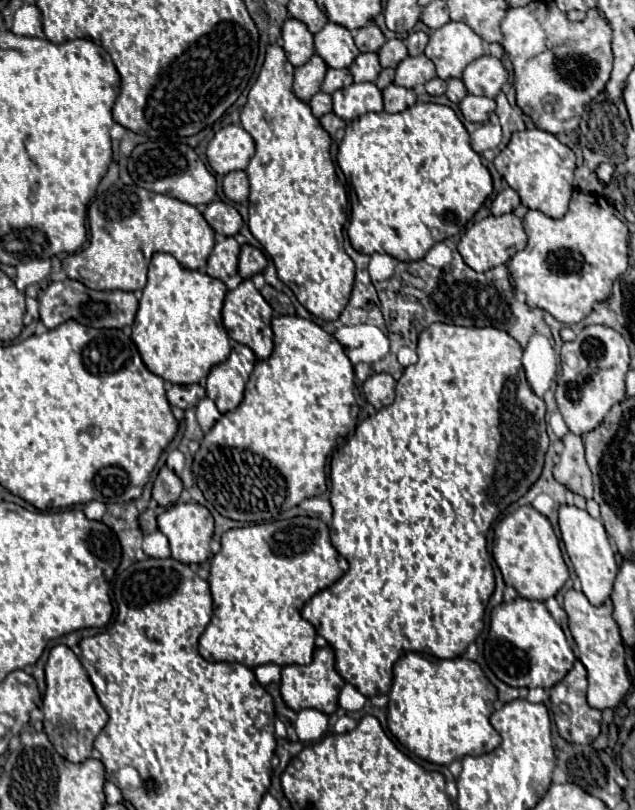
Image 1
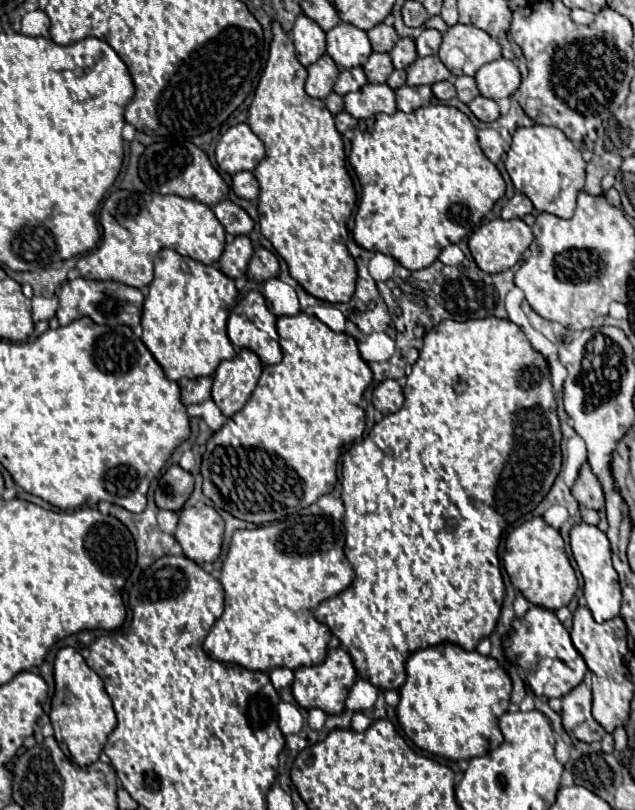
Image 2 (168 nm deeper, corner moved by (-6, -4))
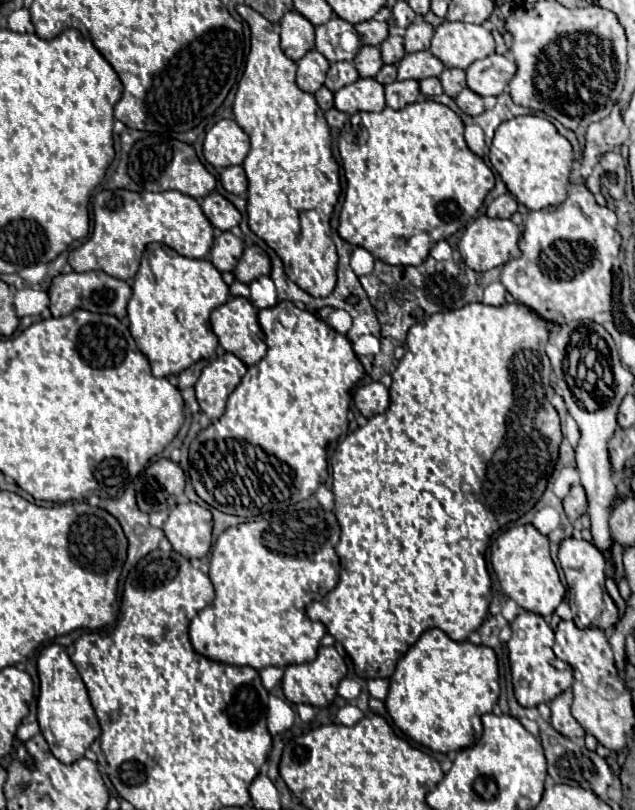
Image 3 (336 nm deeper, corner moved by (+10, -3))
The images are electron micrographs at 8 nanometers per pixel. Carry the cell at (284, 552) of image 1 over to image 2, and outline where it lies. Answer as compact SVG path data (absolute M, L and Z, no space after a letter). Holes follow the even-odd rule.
M302 515L302 521L276 521L258 529L236 531L222 563L220 583L226 593L224 613L204 639L204 651L214 661L238 663L250 671L270 671L276 667L298 669L322 663L330 641L330 629L314 619L314 609L354 579L354 569L344 555L344 527L328 515Z

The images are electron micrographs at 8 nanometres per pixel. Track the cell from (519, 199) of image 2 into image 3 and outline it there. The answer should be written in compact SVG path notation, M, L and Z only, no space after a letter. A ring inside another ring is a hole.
M504 194L504 196L498 196L490 206L488 206L488 216L490 218L510 218L514 212L516 212L516 198L512 194Z

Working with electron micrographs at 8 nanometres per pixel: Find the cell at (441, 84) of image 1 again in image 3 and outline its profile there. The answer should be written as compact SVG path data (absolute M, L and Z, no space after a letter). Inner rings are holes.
M424 78L422 82L420 82L420 90L422 90L422 94L424 96L438 96L438 94L442 94L442 84L440 84L440 80L438 78Z

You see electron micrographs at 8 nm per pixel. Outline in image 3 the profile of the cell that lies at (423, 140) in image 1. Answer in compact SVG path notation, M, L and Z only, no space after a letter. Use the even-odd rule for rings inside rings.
M424 100L424 102L408 104L402 110L384 108L382 112L360 112L360 118L362 118L362 134L366 134L366 138L360 140L358 136L352 136L350 138L352 144L350 144L346 140L346 126L340 134L340 156L344 160L344 174L346 174L348 188L346 188L346 200L344 200L344 206L342 206L339 216L338 234L340 234L340 238L350 242L352 246L366 248L374 258L380 258L386 264L392 264L392 266L420 266L428 258L428 252L436 242L446 240L452 234L456 234L478 212L478 208L482 206L486 194L494 188L494 174L486 166L486 162L480 156L476 156L468 148L468 144L464 142L464 124L462 124L460 116L444 104L438 104L434 100Z

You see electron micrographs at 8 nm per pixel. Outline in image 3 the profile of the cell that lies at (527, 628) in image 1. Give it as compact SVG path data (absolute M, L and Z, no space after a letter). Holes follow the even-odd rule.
M534 612L518 614L518 618L510 626L512 626L512 638L508 640L508 656L510 656L514 694L518 704L524 708L534 708L542 702L550 704L574 682L572 668L566 662L558 660L552 652L552 644L554 644L552 628L546 624L546 620L540 614Z

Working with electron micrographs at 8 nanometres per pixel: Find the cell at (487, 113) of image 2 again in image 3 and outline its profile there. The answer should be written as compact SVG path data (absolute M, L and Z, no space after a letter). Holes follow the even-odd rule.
M464 88L456 96L456 104L460 106L462 112L466 112L470 116L478 116L478 114L484 112L484 100L482 100L482 96L478 96L476 92L472 92L470 88Z

